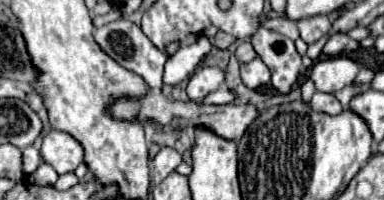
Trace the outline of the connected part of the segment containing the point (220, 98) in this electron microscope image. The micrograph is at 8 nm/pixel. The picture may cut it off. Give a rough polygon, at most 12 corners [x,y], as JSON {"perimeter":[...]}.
{"perimeter":[[225,85],[209,93],[203,103],[225,105],[235,101],[235,93]]}

